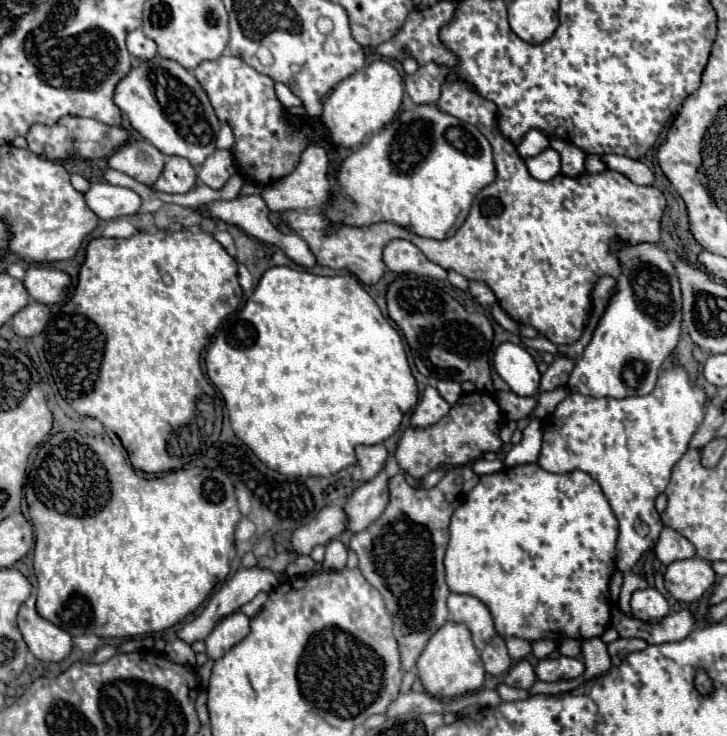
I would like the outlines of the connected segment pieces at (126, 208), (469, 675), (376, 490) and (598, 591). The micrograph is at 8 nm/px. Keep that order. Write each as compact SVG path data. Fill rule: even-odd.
M92 184L86 192L86 204L102 218L114 220L120 216L132 216L138 212L142 198L130 190L112 184Z
M448 620L426 644L418 658L418 676L424 688L436 698L454 698L470 694L482 688L484 684L484 664L478 656L478 650L472 642L472 634L466 624Z
M382 470L376 478L360 486L344 504L344 510L348 512L348 530L360 532L368 528L374 520L380 518L388 504L388 480L390 476L386 470Z
M522 464L522 466L512 466L512 468L504 468L500 472L494 474L484 474L480 478L480 482L472 488L472 492L468 494L466 502L460 504L456 508L456 512L452 514L450 520L450 542L446 548L446 556L444 556L444 566L446 566L446 580L452 592L472 592L472 596L480 596L480 600L484 600L484 604L488 604L488 608L492 608L492 618L496 620L496 630L510 638L526 638L530 642L534 640L542 640L542 638L550 638L554 642L562 642L564 638L576 638L576 640L588 640L588 638L596 638L602 636L606 626L610 626L610 610L612 610L612 602L610 602L610 576L616 570L616 538L618 538L618 522L616 516L612 514L612 508L600 488L600 484L588 476L586 472L574 470L568 474L552 474L542 470L538 464Z

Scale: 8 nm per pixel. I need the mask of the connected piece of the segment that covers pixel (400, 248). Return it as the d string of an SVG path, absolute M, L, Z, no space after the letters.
M390 240L384 248L384 264L396 274L418 274L445 280L447 271L434 264L408 240Z

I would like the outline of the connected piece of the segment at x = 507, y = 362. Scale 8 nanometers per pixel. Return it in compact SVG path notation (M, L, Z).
M504 342L494 354L496 372L508 382L518 396L536 396L540 388L540 372L534 358L518 344Z

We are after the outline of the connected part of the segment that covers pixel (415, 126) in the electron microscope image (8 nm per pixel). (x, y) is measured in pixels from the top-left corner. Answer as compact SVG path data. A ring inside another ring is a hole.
M418 104L414 106L412 110L404 110L398 114L398 118L394 118L388 126L384 126L380 130L380 134L376 134L366 146L358 148L356 152L352 152L338 168L338 176L336 176L336 200L332 200L332 208L322 208L324 214L328 216L328 220L332 220L334 224L338 222L344 222L344 224L352 224L352 226L370 226L374 222L396 222L400 226L406 226L410 228L414 234L418 236L424 236L424 238L434 238L434 240L446 240L450 234L454 234L466 220L468 212L470 212L470 206L472 206L472 200L476 198L476 194L494 182L494 158L492 158L492 148L490 148L490 142L482 136L480 130L476 130L474 124L468 124L468 122L462 122L442 110L438 110L434 104Z

